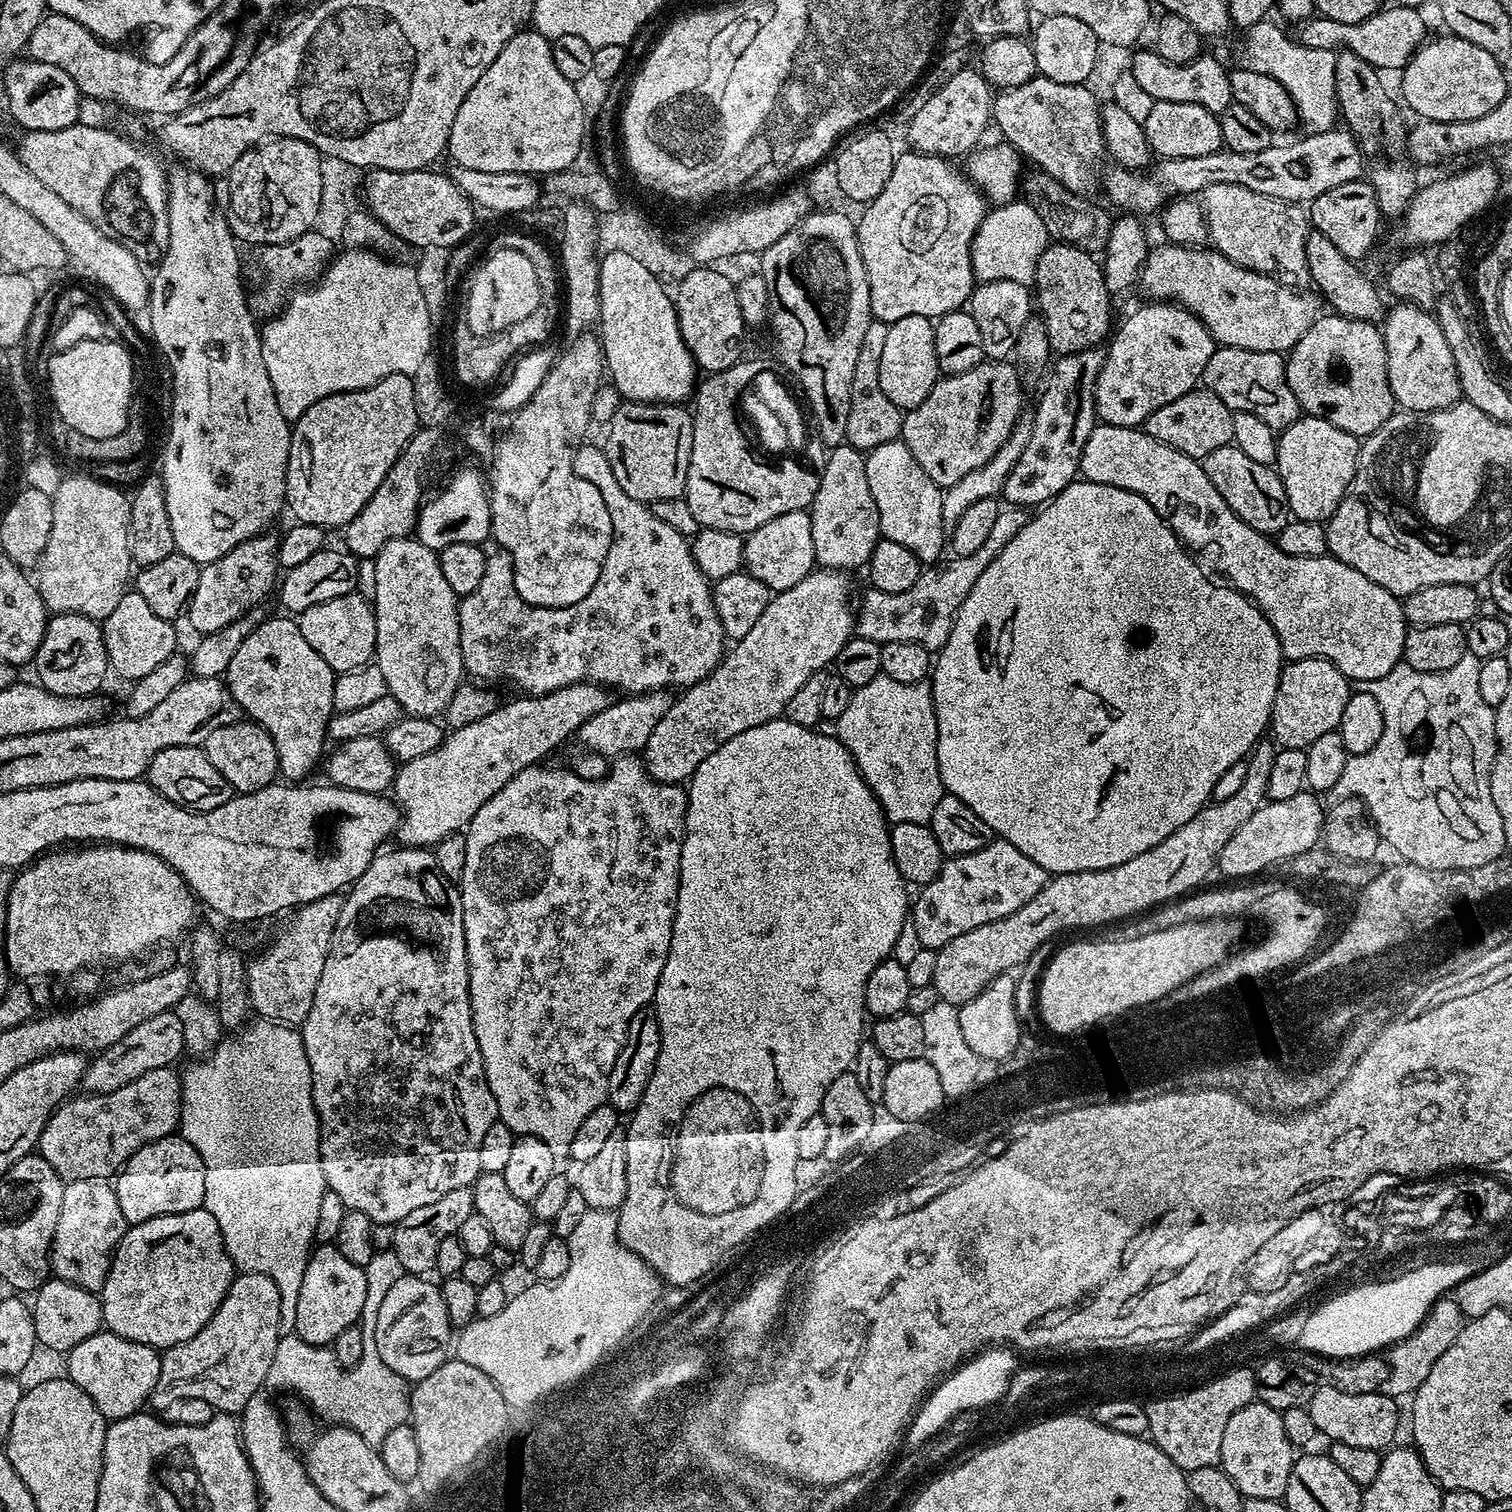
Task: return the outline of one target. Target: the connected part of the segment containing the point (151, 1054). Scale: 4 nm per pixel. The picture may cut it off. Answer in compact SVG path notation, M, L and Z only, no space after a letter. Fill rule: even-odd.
M175 1011L154 1014L147 1022L134 1026L130 1034L118 1038L114 1046L97 1052L88 1060L88 1069L84 1071L83 1087L89 1093L113 1092L126 1082L134 1082L134 1078L142 1078L142 1074L150 1074L150 1070L167 1068L175 1065L179 1056L185 1055L182 1022L176 1017Z

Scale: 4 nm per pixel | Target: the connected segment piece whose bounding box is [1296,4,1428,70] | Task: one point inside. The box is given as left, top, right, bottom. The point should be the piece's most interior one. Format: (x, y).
(1388, 39)

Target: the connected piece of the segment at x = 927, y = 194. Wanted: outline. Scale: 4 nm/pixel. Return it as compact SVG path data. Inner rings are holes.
M915 150L902 151L895 157L893 162L893 172L887 179L882 192L866 204L864 213L858 217L856 233L858 234L858 246L862 250L862 262L866 266L866 278L870 286L870 310L873 317L884 324L898 322L898 318L910 318L910 314L918 314L929 318L939 318L948 312L959 312L967 305L969 298L972 297L974 287L974 277L972 272L971 248L972 239L978 230L986 211L986 202L982 196L954 169L951 168L949 161L942 156L926 156L923 152Z

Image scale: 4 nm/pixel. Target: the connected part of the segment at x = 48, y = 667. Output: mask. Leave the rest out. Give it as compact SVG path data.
M62 613L49 619L34 661L41 688L59 696L90 696L101 691L110 665L101 625L82 614Z

